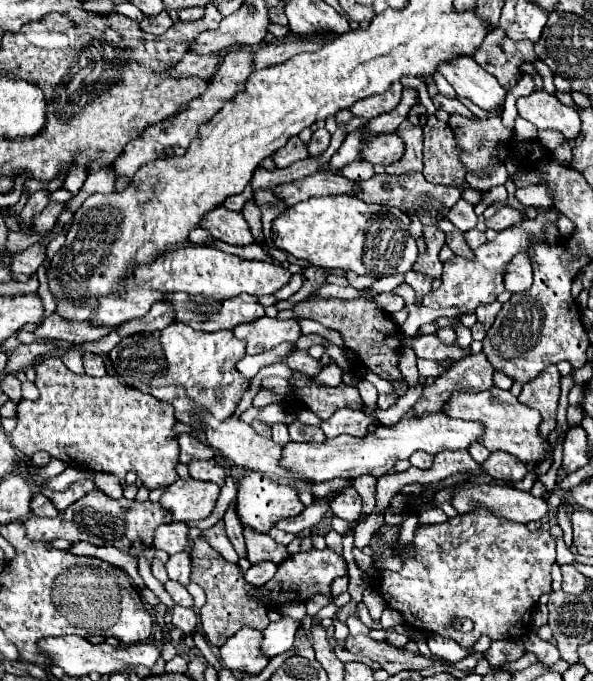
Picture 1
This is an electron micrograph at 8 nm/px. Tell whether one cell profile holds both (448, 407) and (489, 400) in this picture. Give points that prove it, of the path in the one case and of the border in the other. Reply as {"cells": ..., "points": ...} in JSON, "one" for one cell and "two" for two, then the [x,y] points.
{"cells":"one","points":[[468,400]]}

